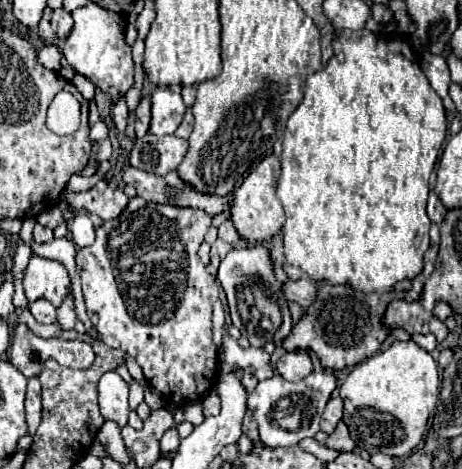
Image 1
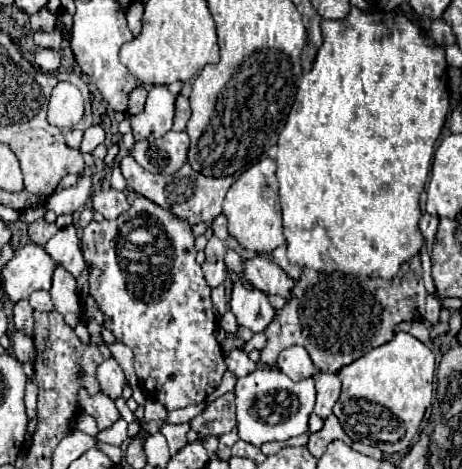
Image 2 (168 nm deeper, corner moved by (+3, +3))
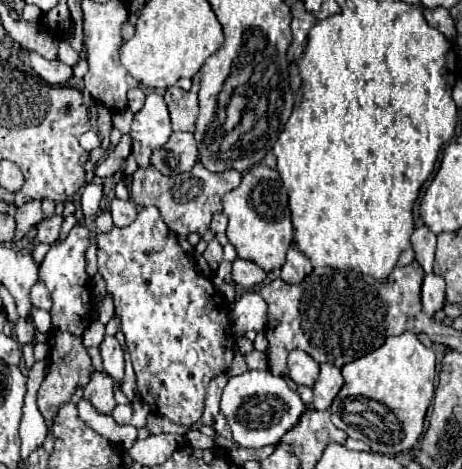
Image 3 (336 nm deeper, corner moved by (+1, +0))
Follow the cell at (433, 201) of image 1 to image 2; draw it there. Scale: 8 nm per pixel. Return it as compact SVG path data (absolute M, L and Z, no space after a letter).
M424 213L422 219L420 219L418 229L420 229L420 233L422 233L422 237L424 237L426 245L428 245L428 253L430 253L430 245L432 245L432 241L434 241L434 235L436 235L436 229L438 229L438 219L436 219L434 215Z

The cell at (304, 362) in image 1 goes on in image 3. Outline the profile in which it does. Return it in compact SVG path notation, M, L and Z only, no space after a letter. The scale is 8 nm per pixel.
M292 350L288 356L288 374L296 384L312 388L318 376L316 360L304 350Z

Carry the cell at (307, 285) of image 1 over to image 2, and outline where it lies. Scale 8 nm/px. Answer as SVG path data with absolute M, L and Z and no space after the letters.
M256 255L254 259L244 259L244 273L242 273L256 289L270 293L270 295L280 295L280 297L290 297L290 289L294 281L268 257Z

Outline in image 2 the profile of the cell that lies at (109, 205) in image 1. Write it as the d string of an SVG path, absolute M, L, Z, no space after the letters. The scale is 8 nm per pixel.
M106 189L106 191L98 191L92 197L92 205L94 211L102 213L106 219L116 219L120 217L124 211L130 209L130 203L126 199L126 193L116 191L116 189Z

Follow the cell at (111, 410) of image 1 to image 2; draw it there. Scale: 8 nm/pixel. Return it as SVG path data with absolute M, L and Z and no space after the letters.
M112 357L104 359L98 365L98 373L96 375L98 375L100 387L102 387L102 391L106 391L106 395L110 395L112 399L116 399L116 397L122 395L122 389L126 385L124 371L120 369L120 365Z

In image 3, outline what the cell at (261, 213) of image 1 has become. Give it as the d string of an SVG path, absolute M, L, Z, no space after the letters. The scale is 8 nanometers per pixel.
M256 164L242 176L242 184L222 198L224 214L228 216L226 236L230 244L236 248L238 256L244 260L256 262L262 270L270 272L284 264L288 246L292 244L292 222L288 196L282 186L280 174L266 164Z

